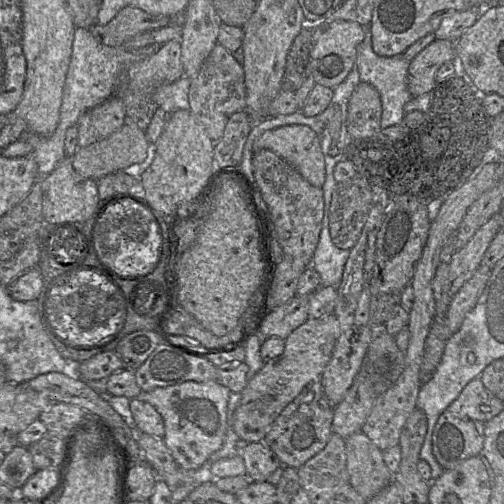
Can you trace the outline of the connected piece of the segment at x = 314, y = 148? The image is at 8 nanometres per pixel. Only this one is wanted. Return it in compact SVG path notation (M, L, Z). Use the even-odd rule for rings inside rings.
M286 125L265 131L255 139L252 152L268 149L289 162L312 186L322 188L325 161L317 134L306 125Z

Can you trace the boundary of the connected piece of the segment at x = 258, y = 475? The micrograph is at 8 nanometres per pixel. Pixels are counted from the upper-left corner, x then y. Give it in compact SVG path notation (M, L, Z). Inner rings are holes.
M251 442L241 456L250 481L264 482L282 464L277 455L263 442Z

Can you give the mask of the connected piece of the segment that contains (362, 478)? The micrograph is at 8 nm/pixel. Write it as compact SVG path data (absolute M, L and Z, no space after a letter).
M362 431L345 439L350 485L369 500L391 484L395 475L385 464L380 450Z

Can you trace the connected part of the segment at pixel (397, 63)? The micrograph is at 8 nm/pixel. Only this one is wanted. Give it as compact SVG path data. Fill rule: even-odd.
M369 25L365 27L365 36L357 47L356 68L359 72L360 82L373 85L380 94L382 103L381 128L401 125L404 120L404 105L413 97L408 90L407 74L410 61L402 54L391 57L377 55L372 47L372 33Z

